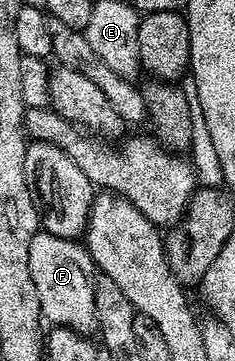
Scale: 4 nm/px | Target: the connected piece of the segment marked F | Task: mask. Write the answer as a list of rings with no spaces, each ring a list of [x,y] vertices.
[[[38,230],[35,238],[31,238],[27,262],[31,265],[31,282],[35,282],[35,294],[39,294],[42,317],[53,326],[92,333],[97,328],[93,293],[95,265],[84,243]]]

